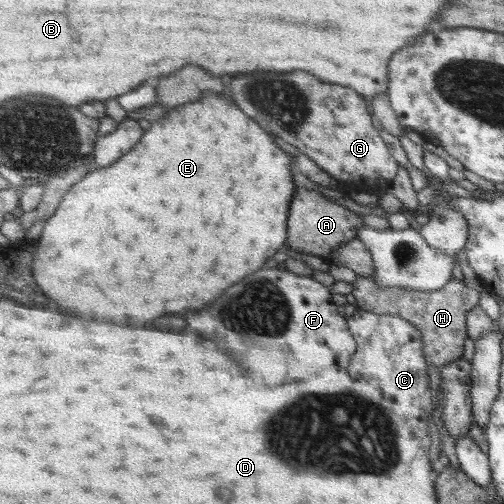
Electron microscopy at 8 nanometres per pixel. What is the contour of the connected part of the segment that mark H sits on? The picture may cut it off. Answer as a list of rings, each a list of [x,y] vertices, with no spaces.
[[[358,275],[353,282],[354,298],[357,308],[374,312],[378,315],[396,315],[404,320],[412,321],[421,332],[422,342],[426,343],[426,360],[431,365],[444,367],[462,357],[466,334],[466,314],[479,304],[479,292],[466,288],[458,279],[450,279],[442,288],[433,291],[421,291],[400,286],[382,288],[372,276]]]

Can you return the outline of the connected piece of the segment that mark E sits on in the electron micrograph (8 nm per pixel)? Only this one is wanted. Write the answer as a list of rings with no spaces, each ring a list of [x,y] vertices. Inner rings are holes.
[[[202,93],[202,100],[168,109],[164,117],[151,122],[142,138],[121,156],[114,164],[104,168],[94,168],[84,178],[73,184],[55,208],[54,214],[44,223],[42,234],[37,239],[37,250],[34,250],[33,271],[36,283],[42,292],[56,302],[66,312],[70,310],[76,318],[82,320],[104,320],[124,326],[148,326],[152,320],[164,314],[176,314],[184,310],[202,310],[210,306],[228,286],[240,282],[244,276],[262,268],[262,264],[278,252],[286,238],[286,214],[290,214],[290,204],[296,194],[297,186],[292,179],[292,156],[282,152],[254,120],[242,114],[224,94]]]

